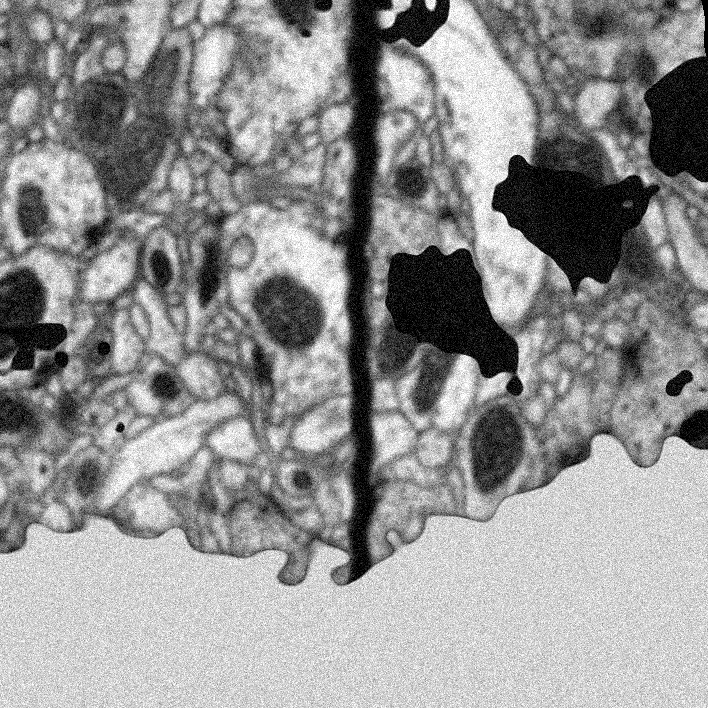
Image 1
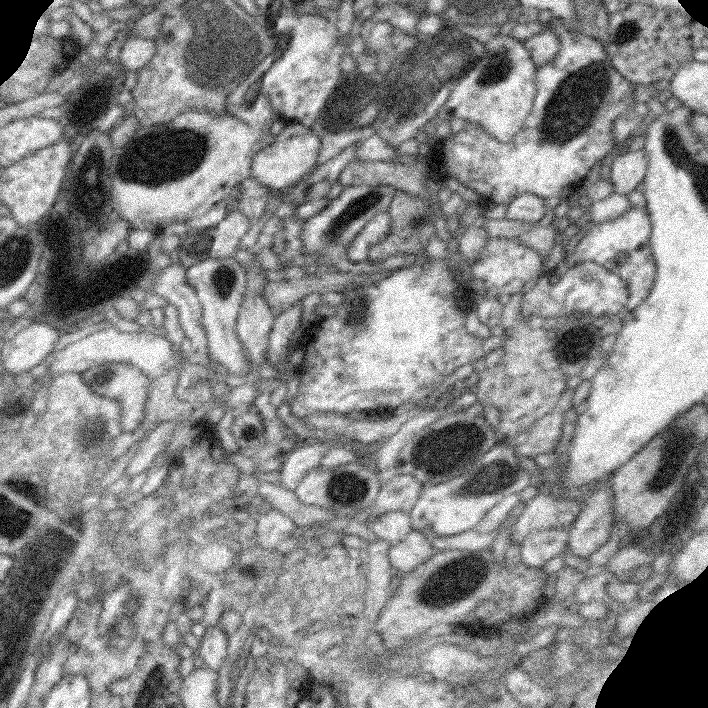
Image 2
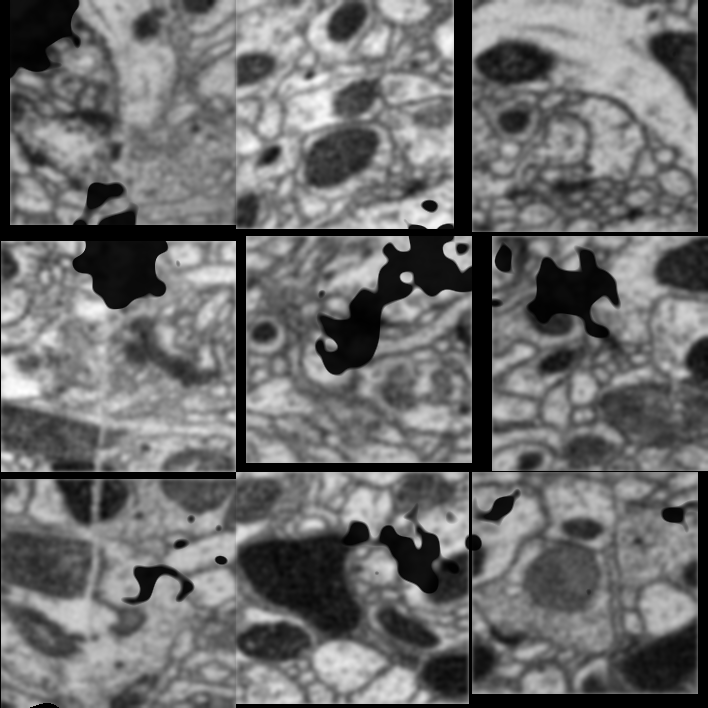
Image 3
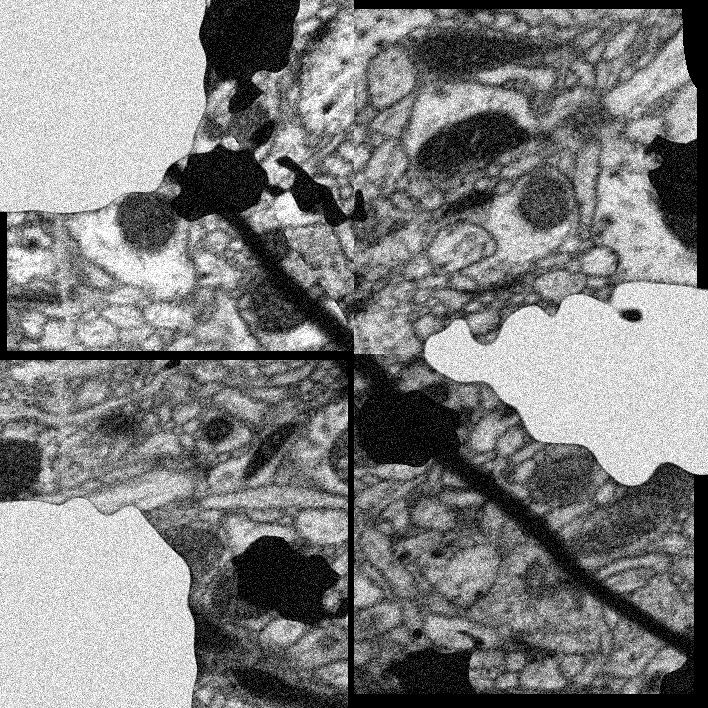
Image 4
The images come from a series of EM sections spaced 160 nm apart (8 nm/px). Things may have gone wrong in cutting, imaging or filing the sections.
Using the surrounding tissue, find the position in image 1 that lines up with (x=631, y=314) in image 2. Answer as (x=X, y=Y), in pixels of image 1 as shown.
(x=430, y=117)

